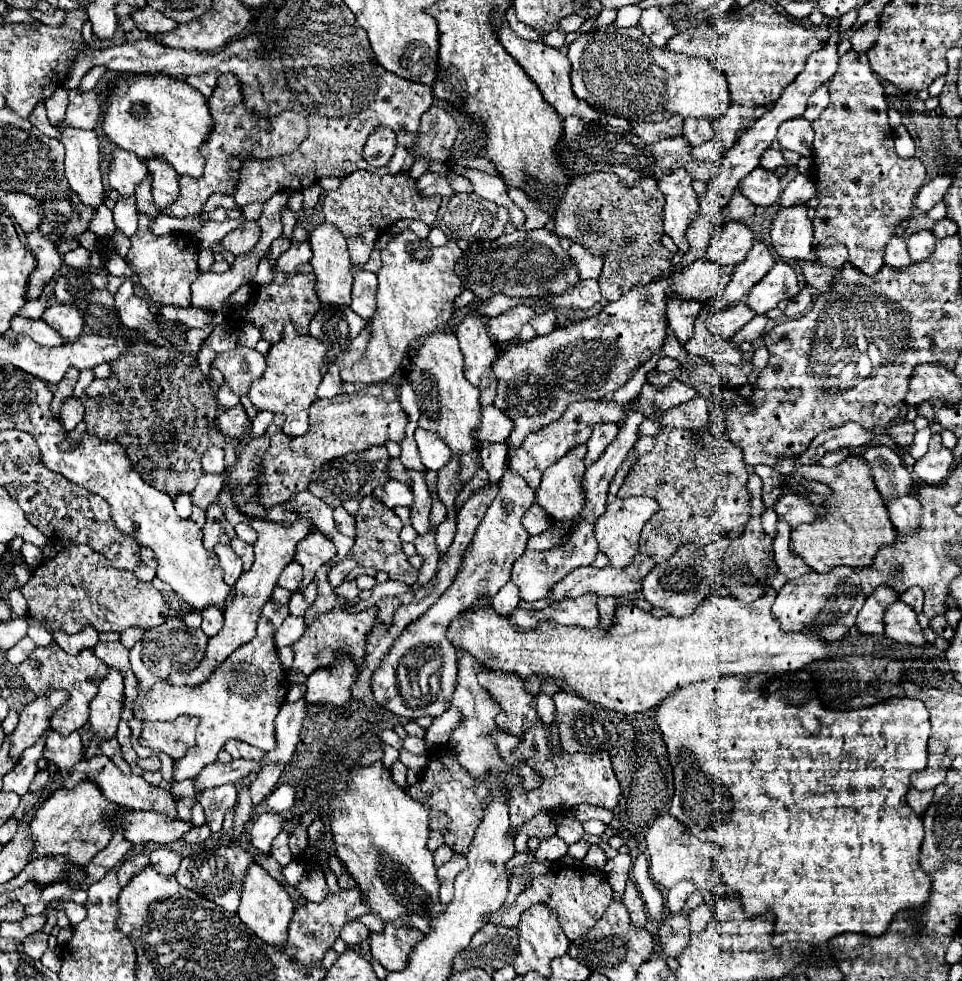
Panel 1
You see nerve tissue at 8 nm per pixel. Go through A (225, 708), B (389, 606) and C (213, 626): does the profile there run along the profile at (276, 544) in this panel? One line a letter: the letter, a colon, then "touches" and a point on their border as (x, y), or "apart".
A: touches (225, 658)
B: apart
C: touches (222, 625)

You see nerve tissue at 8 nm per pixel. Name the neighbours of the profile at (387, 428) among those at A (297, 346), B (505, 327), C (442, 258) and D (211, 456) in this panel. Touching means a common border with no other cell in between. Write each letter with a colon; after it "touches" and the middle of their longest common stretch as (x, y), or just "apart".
A: touches (308, 427)
B: apart
C: touches (372, 384)
D: apart

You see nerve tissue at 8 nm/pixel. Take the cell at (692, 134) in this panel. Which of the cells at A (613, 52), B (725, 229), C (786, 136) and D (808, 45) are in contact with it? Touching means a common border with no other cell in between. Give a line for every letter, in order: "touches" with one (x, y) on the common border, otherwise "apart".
A: touches (699, 118)
B: apart
C: apart
D: touches (713, 127)

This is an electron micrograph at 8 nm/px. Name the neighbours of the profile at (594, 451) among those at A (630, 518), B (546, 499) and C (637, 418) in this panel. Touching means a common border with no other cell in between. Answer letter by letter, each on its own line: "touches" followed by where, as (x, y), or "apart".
A: apart
B: touches (584, 455)
C: touches (605, 448)

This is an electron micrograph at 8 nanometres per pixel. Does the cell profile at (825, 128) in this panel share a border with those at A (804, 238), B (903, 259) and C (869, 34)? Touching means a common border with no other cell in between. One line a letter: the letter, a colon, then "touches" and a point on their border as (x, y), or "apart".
A: touches (813, 231)
B: touches (884, 248)
C: touches (859, 51)

